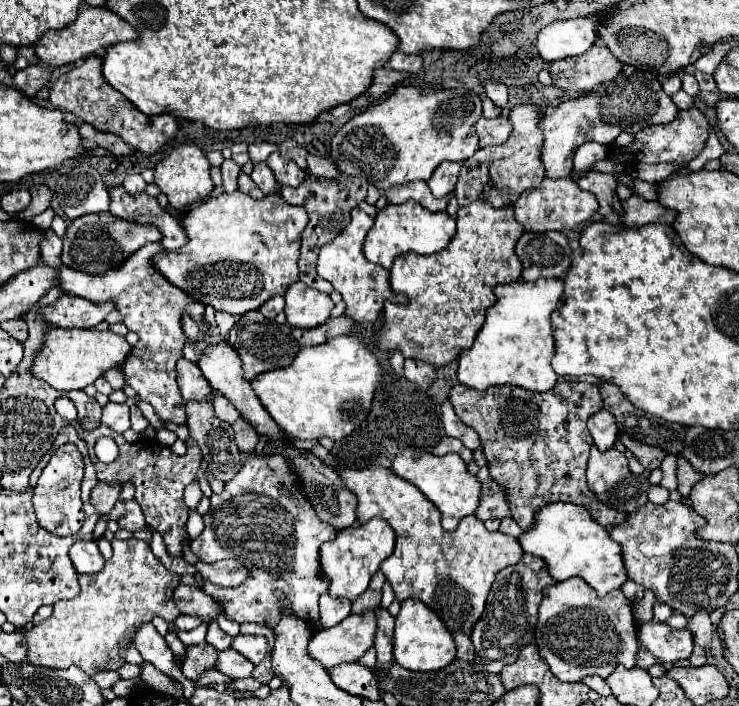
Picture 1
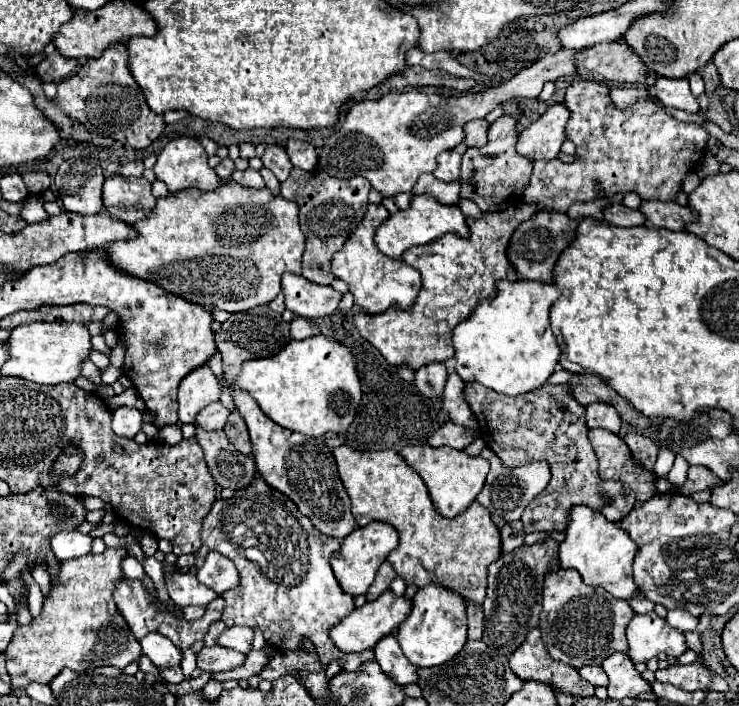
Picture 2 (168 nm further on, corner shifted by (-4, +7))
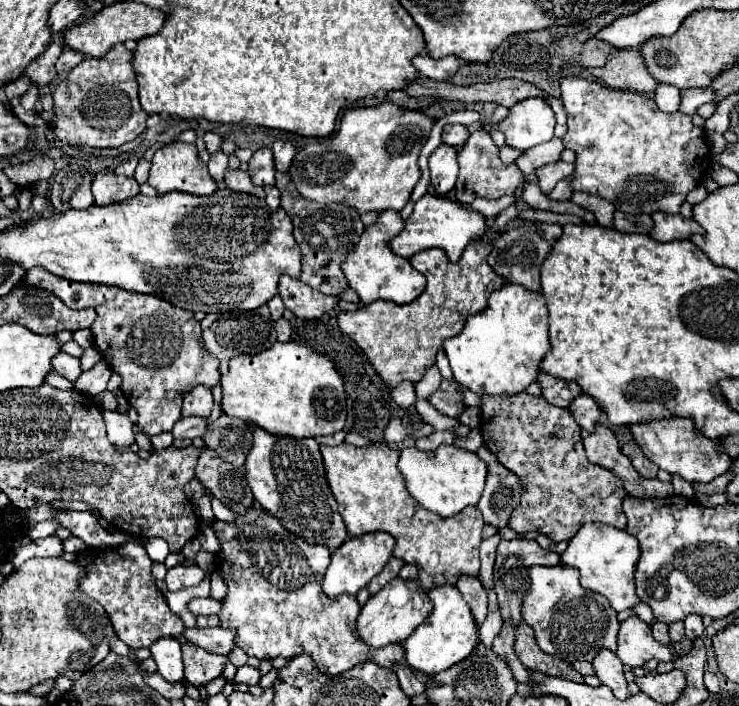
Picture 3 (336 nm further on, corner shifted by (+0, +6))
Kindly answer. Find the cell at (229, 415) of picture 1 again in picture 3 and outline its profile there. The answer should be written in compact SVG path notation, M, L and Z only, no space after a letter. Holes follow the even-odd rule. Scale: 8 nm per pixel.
M182 417L172 429L172 435L176 439L196 439L202 437L208 429L208 417Z

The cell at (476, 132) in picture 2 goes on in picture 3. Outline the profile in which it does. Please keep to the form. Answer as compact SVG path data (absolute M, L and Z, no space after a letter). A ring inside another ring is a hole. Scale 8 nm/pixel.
M446 125L444 131L442 131L442 139L446 145L452 145L452 147L460 147L468 141L470 133L468 133L468 127L466 125Z

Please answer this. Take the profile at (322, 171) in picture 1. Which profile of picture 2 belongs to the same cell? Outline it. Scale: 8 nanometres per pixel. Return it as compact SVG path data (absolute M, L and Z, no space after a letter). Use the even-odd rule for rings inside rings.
M286 140L286 152L290 162L302 170L314 170L316 166L316 150L312 144L302 140Z

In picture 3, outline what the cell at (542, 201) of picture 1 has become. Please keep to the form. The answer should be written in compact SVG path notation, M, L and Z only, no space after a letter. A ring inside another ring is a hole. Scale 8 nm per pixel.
M562 79L560 81L562 101L568 117L568 131L562 137L564 147L570 147L576 153L574 173L572 173L572 191L584 191L596 197L602 197L614 203L624 213L678 213L688 191L692 191L708 171L708 143L702 127L692 123L692 117L686 113L664 113L658 109L654 99L632 93L616 91L602 83L588 79Z

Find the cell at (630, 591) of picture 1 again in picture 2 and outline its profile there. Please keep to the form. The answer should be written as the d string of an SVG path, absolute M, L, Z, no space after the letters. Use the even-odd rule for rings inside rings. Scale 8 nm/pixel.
M654 612L634 616L626 628L628 636L628 658L638 662L648 662L660 652L678 658L688 646L684 634L670 628L666 620L658 618Z

